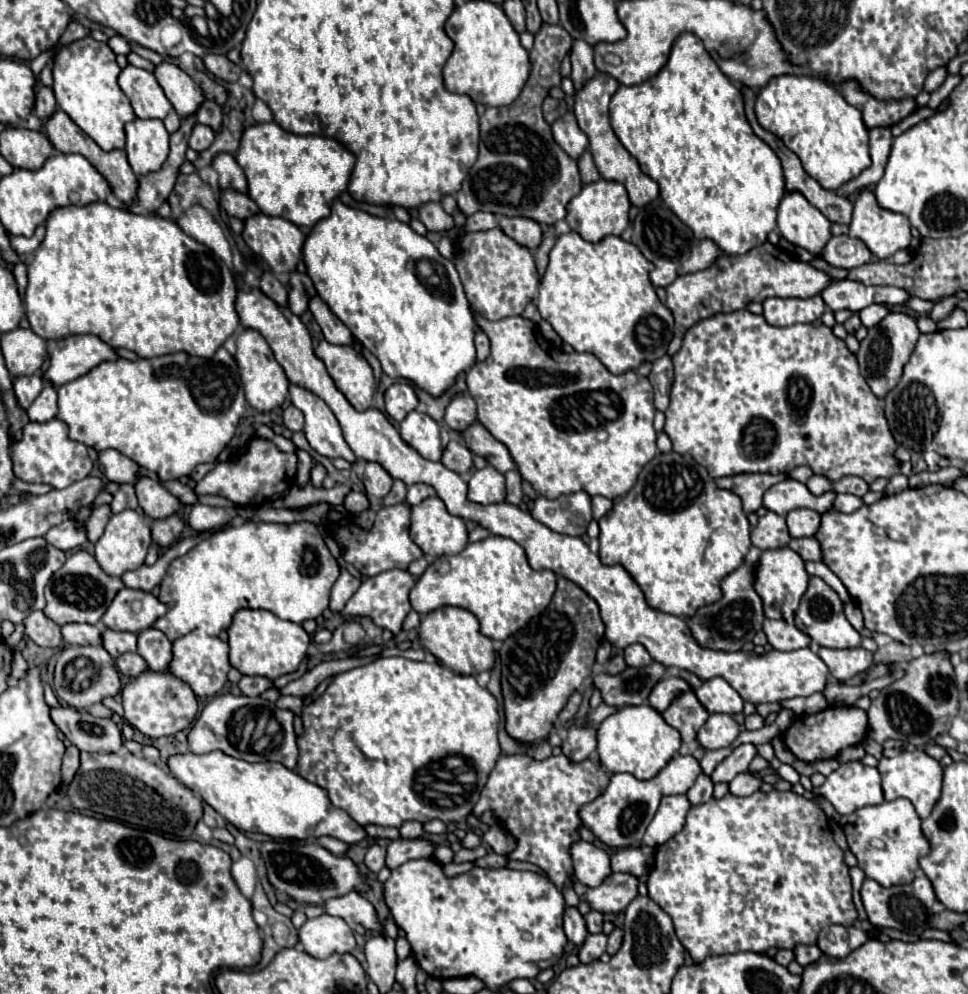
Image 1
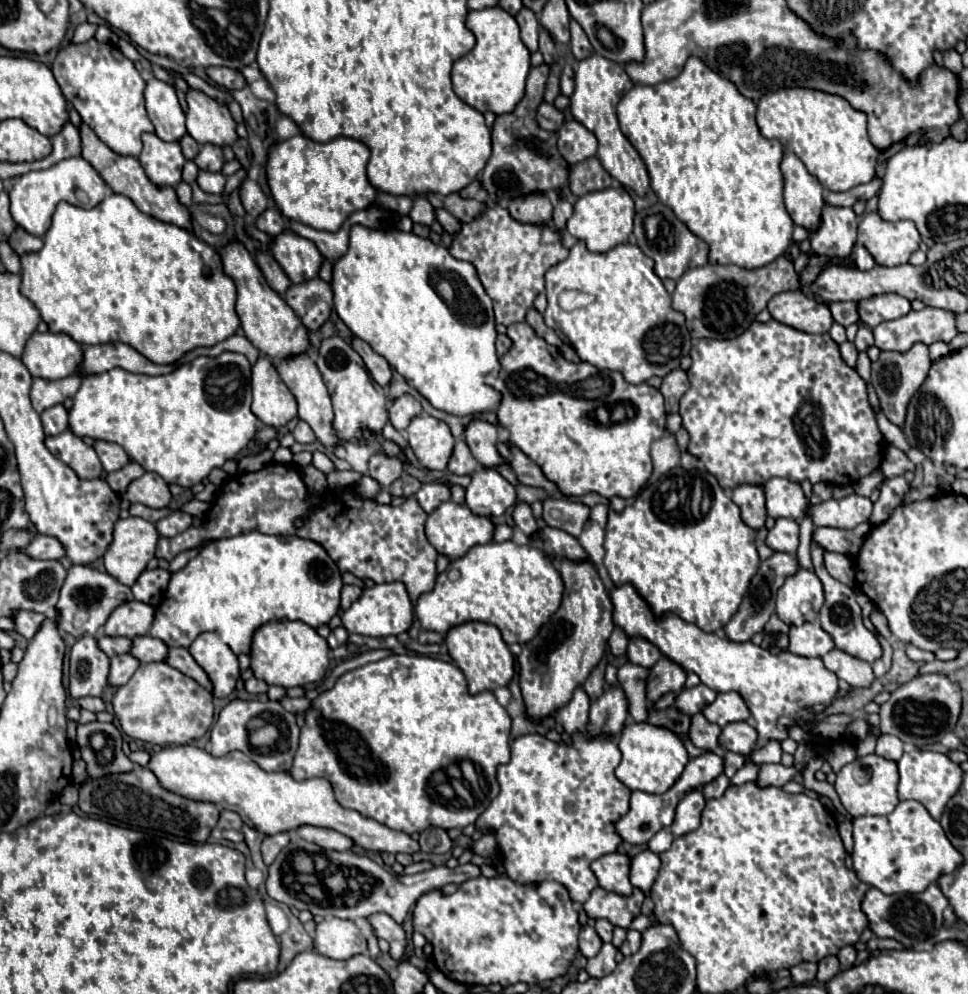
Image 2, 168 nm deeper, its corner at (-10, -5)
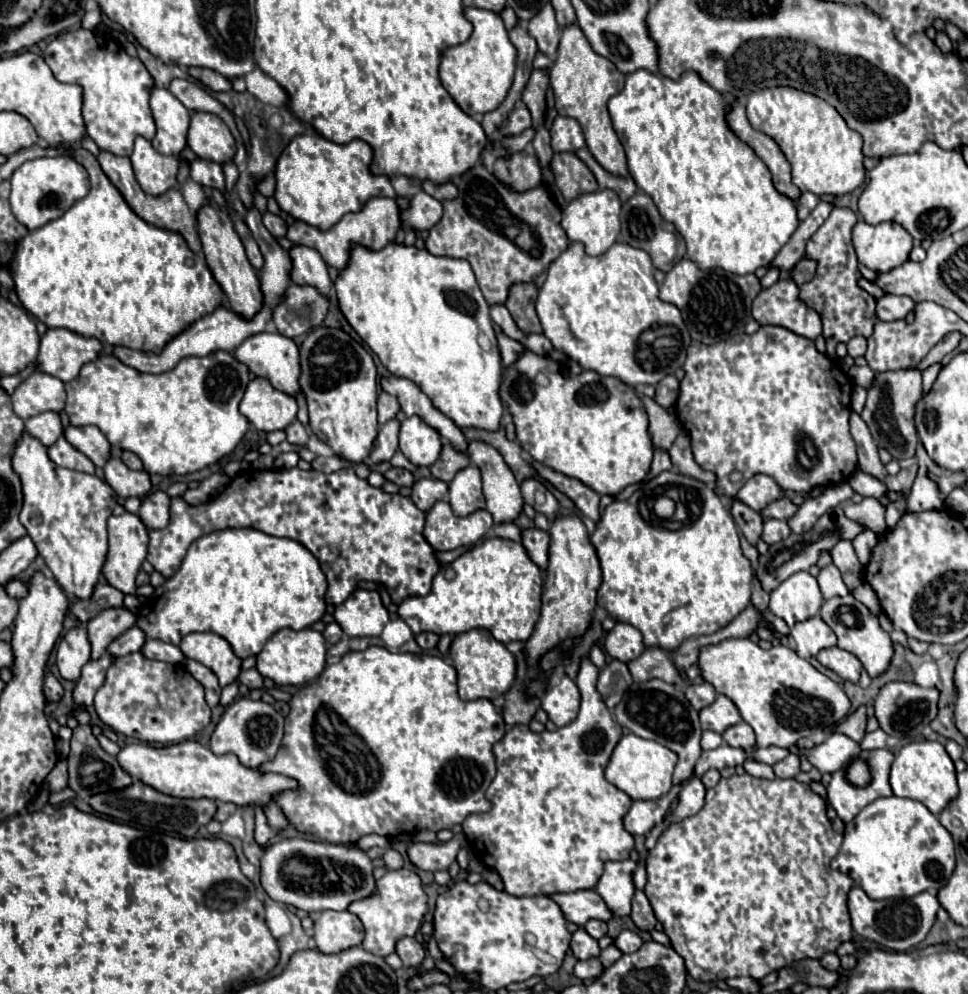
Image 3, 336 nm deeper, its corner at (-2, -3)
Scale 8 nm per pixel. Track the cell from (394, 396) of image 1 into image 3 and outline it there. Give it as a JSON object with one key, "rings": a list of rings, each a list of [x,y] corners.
{"rings":[[[381,391],[379,397],[377,397],[377,409],[379,409],[379,423],[387,423],[389,419],[393,419],[397,413],[399,413],[399,403],[395,397],[391,397],[389,393]]]}

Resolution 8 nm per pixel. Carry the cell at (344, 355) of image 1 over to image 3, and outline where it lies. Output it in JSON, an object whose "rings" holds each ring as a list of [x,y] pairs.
{"rings":[[[315,327],[299,347],[299,387],[307,399],[309,425],[339,459],[361,463],[369,457],[379,431],[377,423],[377,367],[371,353],[343,329]]]}

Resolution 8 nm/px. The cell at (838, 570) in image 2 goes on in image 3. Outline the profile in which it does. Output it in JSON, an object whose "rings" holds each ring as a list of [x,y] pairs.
{"rings":[[[829,565],[829,567],[821,569],[817,581],[819,581],[821,593],[823,593],[825,599],[831,599],[831,597],[837,597],[837,595],[845,597],[849,593],[849,589],[845,587],[845,583],[841,579],[841,573],[839,573],[839,569],[835,565]]]}

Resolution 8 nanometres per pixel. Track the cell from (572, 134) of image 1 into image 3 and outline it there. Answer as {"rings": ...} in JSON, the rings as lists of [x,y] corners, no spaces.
{"rings":[[[555,117],[551,129],[551,147],[555,153],[561,151],[577,151],[585,145],[585,137],[583,131],[579,127],[579,123],[571,117]]]}

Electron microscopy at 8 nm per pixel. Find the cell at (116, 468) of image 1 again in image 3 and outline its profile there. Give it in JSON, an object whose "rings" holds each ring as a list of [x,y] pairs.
{"rings":[[[69,425],[63,433],[63,437],[83,455],[87,455],[95,467],[103,467],[105,461],[111,455],[111,445],[105,439],[105,435],[99,431],[95,425],[85,425],[85,427],[73,427]]]}

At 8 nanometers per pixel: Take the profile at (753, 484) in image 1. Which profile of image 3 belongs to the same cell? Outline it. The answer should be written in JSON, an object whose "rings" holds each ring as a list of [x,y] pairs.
{"rings":[[[733,501],[731,505],[731,515],[737,523],[737,527],[743,531],[745,539],[751,543],[751,545],[757,545],[759,537],[761,537],[761,529],[763,529],[763,519],[757,511],[753,511],[751,507],[743,505],[741,501]]]}

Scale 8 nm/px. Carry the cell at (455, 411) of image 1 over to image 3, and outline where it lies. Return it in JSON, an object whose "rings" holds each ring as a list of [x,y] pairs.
{"rings":[[[471,441],[469,459],[481,471],[483,495],[487,511],[493,517],[493,525],[515,521],[523,511],[523,497],[517,479],[513,477],[499,451],[495,451],[487,443]]]}

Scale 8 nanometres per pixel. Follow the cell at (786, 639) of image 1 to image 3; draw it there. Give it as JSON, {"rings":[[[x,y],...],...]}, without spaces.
{"rings":[[[811,617],[803,623],[797,623],[791,629],[791,637],[797,643],[797,653],[805,659],[817,655],[825,647],[837,645],[837,637],[833,629],[821,617]]]}

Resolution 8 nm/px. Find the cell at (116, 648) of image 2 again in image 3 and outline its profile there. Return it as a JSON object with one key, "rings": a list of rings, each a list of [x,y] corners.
{"rings":[[[131,627],[109,645],[109,653],[115,655],[115,657],[121,657],[121,655],[129,655],[129,653],[141,651],[145,639],[147,639],[147,635],[139,627]]]}

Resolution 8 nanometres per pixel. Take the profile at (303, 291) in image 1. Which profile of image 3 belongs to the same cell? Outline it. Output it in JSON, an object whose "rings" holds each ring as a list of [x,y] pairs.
{"rings":[[[291,285],[285,293],[285,301],[281,301],[273,309],[273,323],[277,331],[285,337],[297,337],[309,333],[313,327],[319,327],[327,315],[327,299],[315,289],[315,287],[301,287],[301,285]]]}

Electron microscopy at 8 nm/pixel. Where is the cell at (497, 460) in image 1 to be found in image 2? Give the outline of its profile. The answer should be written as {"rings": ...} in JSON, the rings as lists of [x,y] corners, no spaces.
{"rings":[[[507,445],[507,447],[511,449],[509,465],[511,465],[511,469],[515,471],[517,479],[519,479],[523,485],[541,487],[541,489],[545,489],[547,493],[557,493],[557,487],[543,477],[541,469],[539,469],[525,453],[521,453],[521,449],[517,449],[515,445]]]}

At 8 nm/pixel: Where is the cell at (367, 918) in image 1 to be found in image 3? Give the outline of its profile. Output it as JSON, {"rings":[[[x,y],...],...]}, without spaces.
{"rings":[[[403,937],[399,943],[397,943],[397,955],[401,957],[403,965],[405,967],[415,967],[419,969],[423,959],[425,959],[425,947],[421,941],[417,939],[411,939],[411,937]]]}

